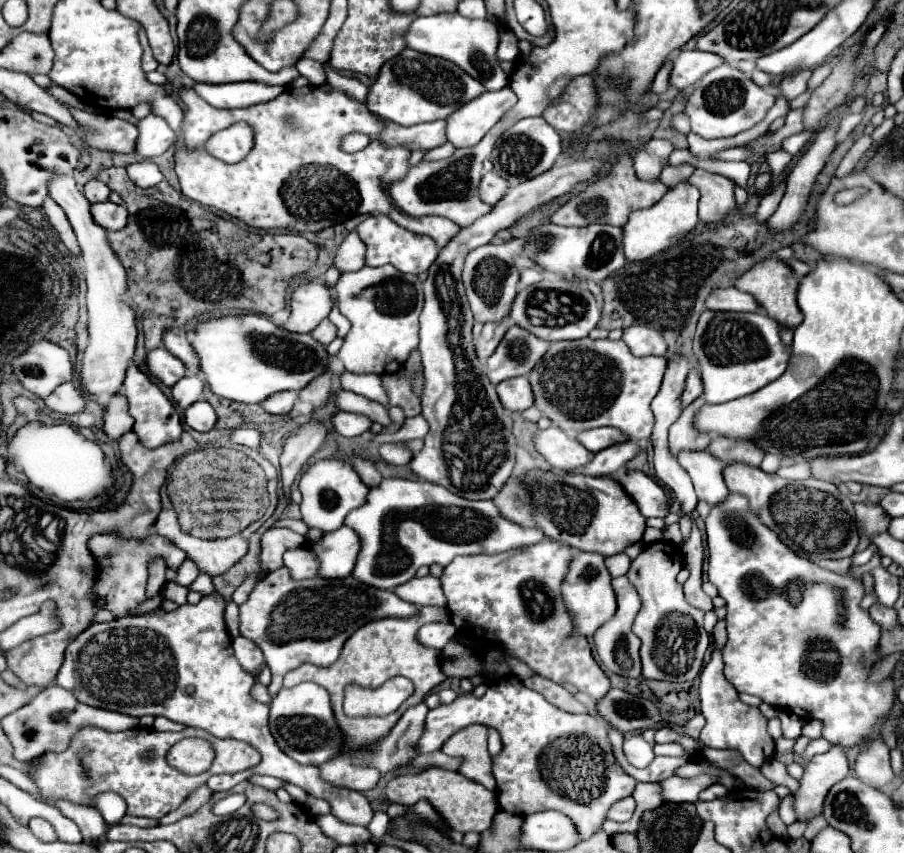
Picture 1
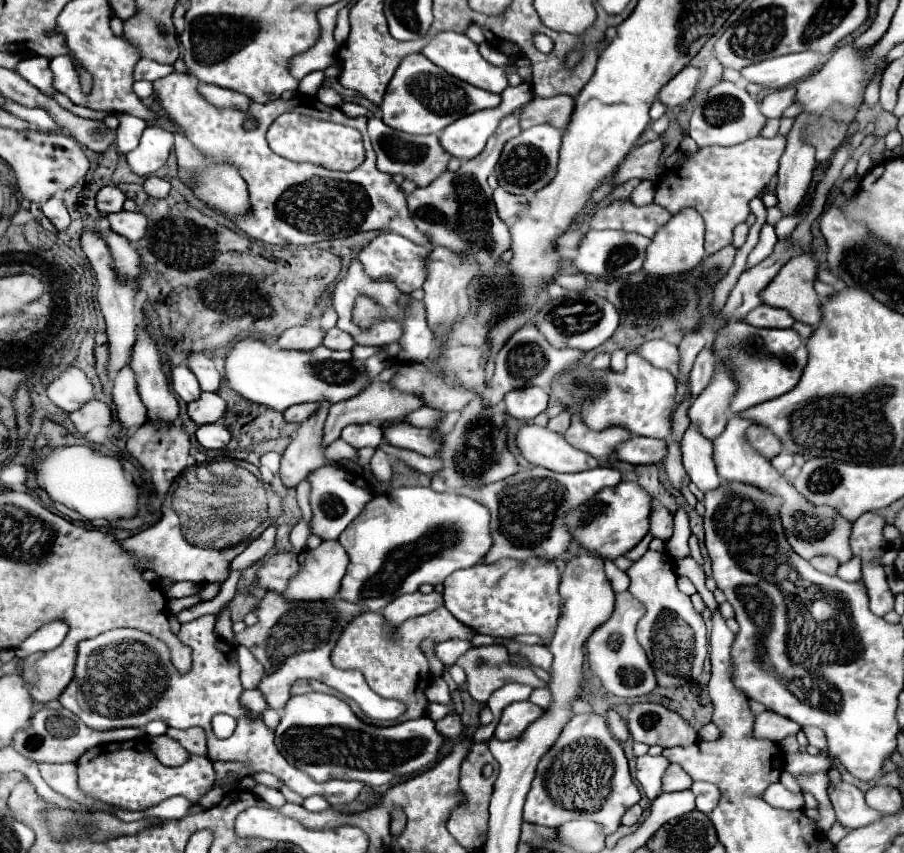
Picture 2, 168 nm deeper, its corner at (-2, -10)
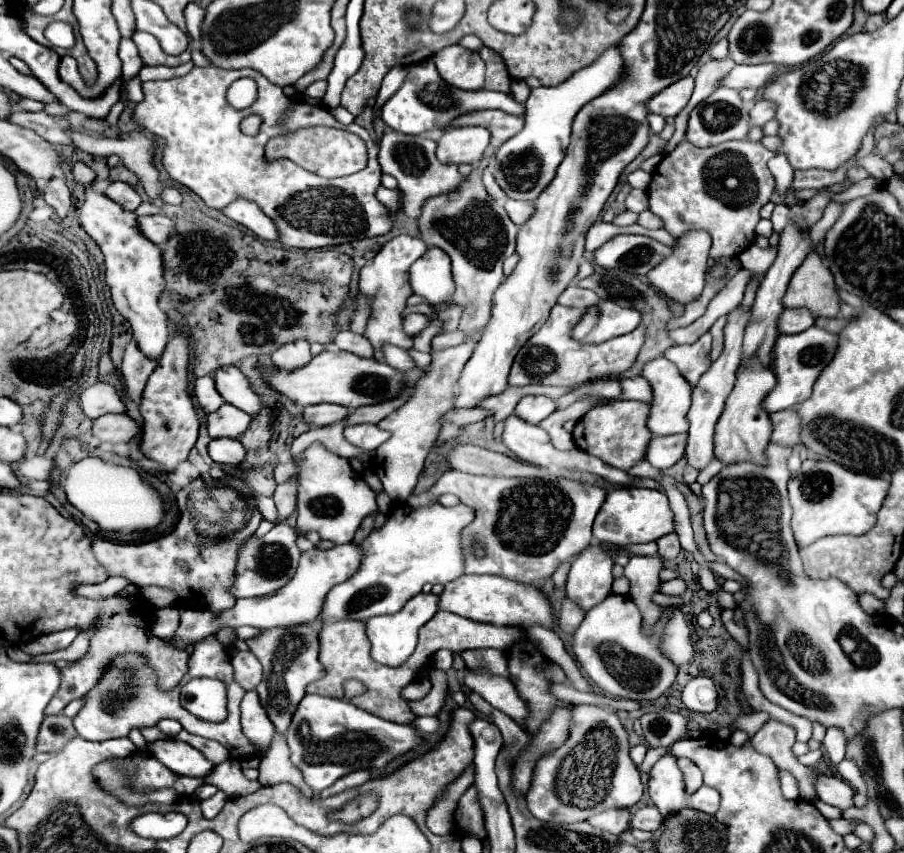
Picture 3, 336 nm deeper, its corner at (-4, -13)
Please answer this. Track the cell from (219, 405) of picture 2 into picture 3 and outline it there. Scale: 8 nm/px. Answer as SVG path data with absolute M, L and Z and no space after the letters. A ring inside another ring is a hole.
M229 403L221 405L217 411L207 415L207 431L211 439L219 439L219 437L237 439L249 427L249 423L251 423L251 415Z

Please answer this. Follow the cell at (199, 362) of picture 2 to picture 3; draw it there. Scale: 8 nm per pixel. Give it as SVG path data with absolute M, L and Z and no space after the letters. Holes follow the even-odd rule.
M225 365L219 367L213 373L213 381L215 381L215 389L217 393L231 405L239 407L241 411L249 413L249 415L257 415L261 409L261 401L259 397L249 389L249 381L245 379L245 375L233 367L233 365Z

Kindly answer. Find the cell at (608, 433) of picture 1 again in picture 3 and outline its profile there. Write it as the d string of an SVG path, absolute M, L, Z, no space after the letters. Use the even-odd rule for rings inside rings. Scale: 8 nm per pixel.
M685 433L671 437L653 437L645 451L645 461L649 461L655 469L673 467L685 453Z

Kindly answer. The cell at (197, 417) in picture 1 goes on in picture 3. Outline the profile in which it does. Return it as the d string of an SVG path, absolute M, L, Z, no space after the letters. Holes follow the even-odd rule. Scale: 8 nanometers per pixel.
M211 439L209 443L209 457L217 463L227 463L227 465L237 465L245 457L245 449L237 439Z

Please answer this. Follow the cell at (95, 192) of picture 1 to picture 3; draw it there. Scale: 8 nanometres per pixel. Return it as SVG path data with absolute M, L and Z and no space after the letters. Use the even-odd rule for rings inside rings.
M109 183L103 193L105 193L111 201L119 203L119 205L121 205L123 209L127 209L127 211L135 211L135 209L139 207L139 203L141 203L139 193L137 193L131 185L127 185L127 183Z

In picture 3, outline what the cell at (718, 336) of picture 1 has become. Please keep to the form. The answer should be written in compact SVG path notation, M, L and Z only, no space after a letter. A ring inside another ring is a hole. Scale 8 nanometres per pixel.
M809 327L797 335L777 335L773 347L773 373L775 373L775 387L763 399L763 409L769 413L795 407L797 403L805 401L811 395L811 387L821 373L821 367L829 363L833 351L837 347L837 335L831 335L819 327Z

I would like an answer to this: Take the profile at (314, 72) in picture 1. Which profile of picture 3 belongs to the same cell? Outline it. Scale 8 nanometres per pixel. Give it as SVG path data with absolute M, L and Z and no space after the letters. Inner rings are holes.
M315 81L315 83L311 83L311 85L303 91L303 95L305 95L305 97L313 97L313 99L321 99L321 97L325 95L325 89L327 89L327 81Z

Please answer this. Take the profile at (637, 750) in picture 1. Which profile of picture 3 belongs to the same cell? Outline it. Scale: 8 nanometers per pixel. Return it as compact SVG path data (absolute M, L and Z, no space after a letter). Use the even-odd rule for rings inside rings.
M665 755L653 765L647 785L649 797L657 805L663 819L689 805L689 797L683 787L683 775L673 755Z

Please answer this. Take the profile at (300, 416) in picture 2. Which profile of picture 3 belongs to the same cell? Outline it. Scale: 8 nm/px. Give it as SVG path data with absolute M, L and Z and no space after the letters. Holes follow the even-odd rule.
M329 403L309 405L309 407L303 409L303 419L305 419L305 423L315 425L315 427L339 423L341 419L345 419L345 415L349 415L345 407L341 407L341 405L329 405Z

